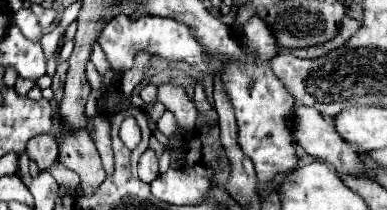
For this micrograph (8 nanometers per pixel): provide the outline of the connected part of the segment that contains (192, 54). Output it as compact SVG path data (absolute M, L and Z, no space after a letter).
M119 16L117 20L111 20L105 26L105 30L101 32L101 38L99 38L99 46L103 48L107 60L111 62L111 66L117 72L123 72L123 70L131 68L133 56L139 50L147 50L149 54L159 54L159 56L169 58L169 60L185 60L189 64L199 66L205 74L213 74L217 70L217 60L219 60L219 58L209 56L203 50L203 46L195 40L193 32L185 24L179 24L177 20L165 18L165 16L143 16L135 22L131 22L129 18Z

